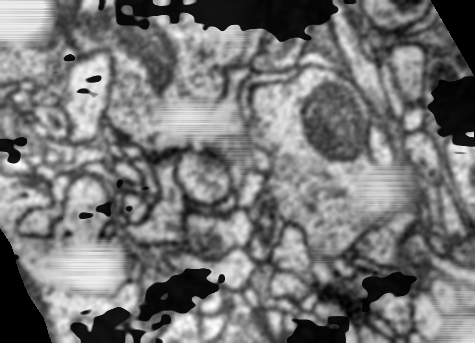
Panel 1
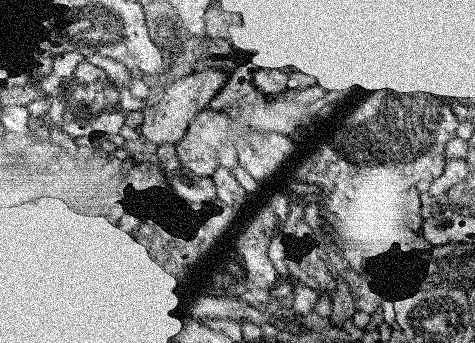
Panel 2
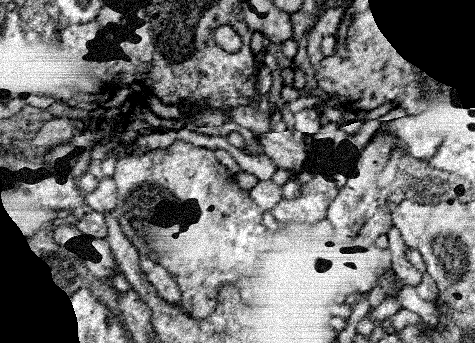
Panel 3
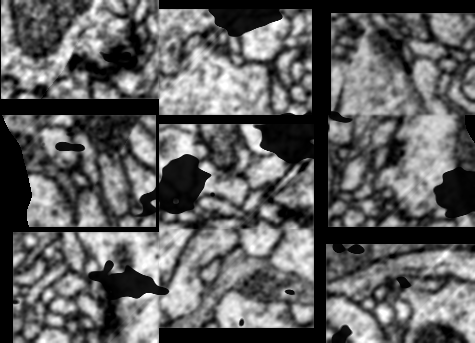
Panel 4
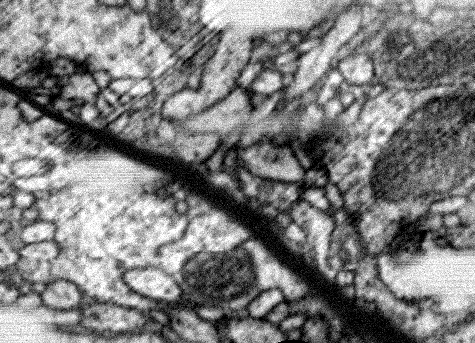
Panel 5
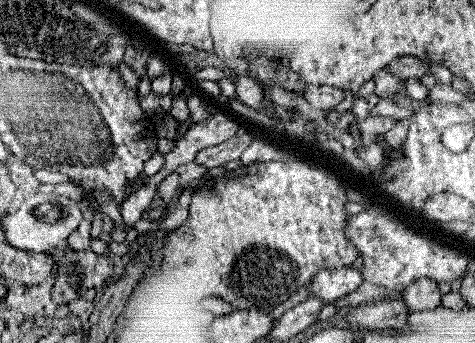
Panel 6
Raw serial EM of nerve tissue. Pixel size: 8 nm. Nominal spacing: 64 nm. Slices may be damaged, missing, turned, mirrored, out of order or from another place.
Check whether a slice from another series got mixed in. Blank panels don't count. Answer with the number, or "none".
none

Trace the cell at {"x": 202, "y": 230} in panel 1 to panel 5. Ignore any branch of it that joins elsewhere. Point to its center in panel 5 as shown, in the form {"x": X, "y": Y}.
{"x": 188, "y": 148}

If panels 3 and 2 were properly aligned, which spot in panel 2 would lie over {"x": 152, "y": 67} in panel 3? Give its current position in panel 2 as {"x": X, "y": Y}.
{"x": 338, "y": 176}

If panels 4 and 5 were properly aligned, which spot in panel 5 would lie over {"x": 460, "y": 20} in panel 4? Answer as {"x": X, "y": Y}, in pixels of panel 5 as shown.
{"x": 262, "y": 143}

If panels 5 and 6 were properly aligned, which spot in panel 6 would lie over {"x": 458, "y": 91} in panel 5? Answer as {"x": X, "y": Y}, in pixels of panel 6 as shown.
{"x": 40, "y": 64}

